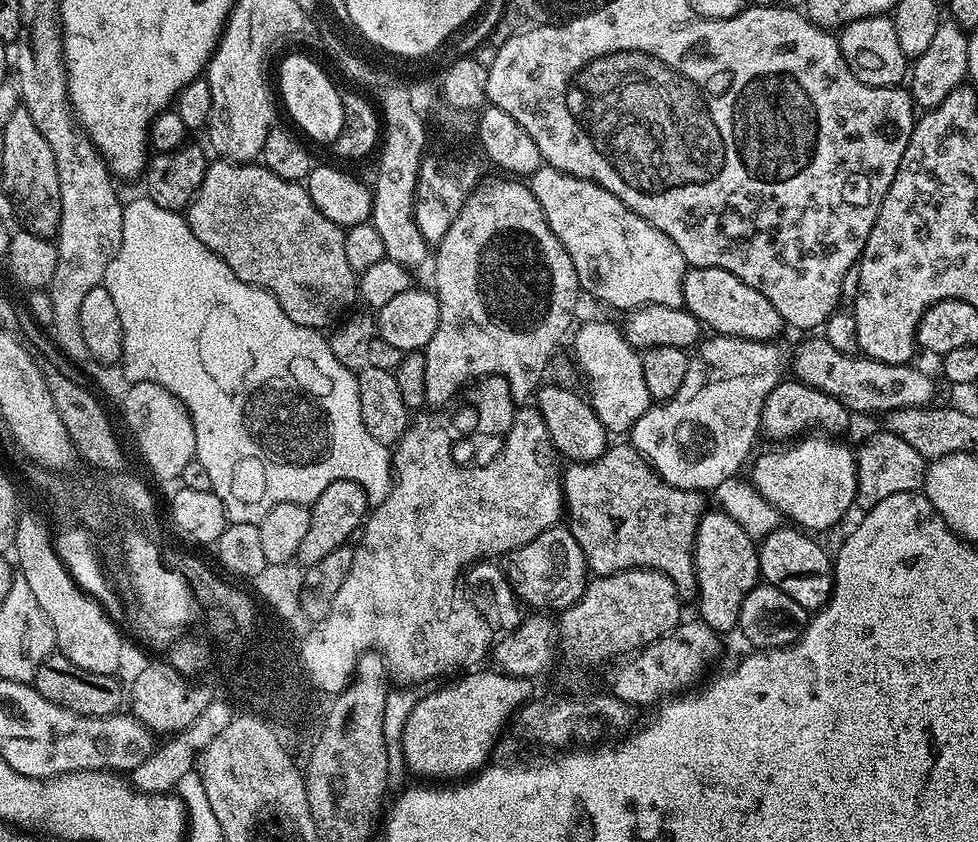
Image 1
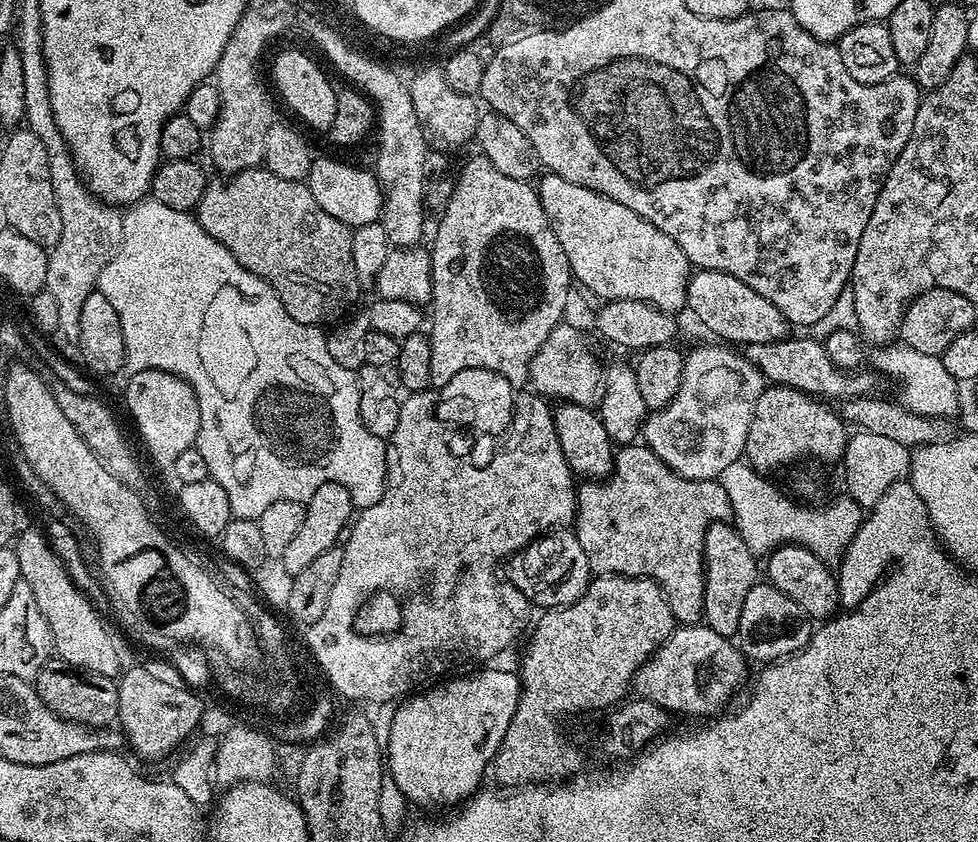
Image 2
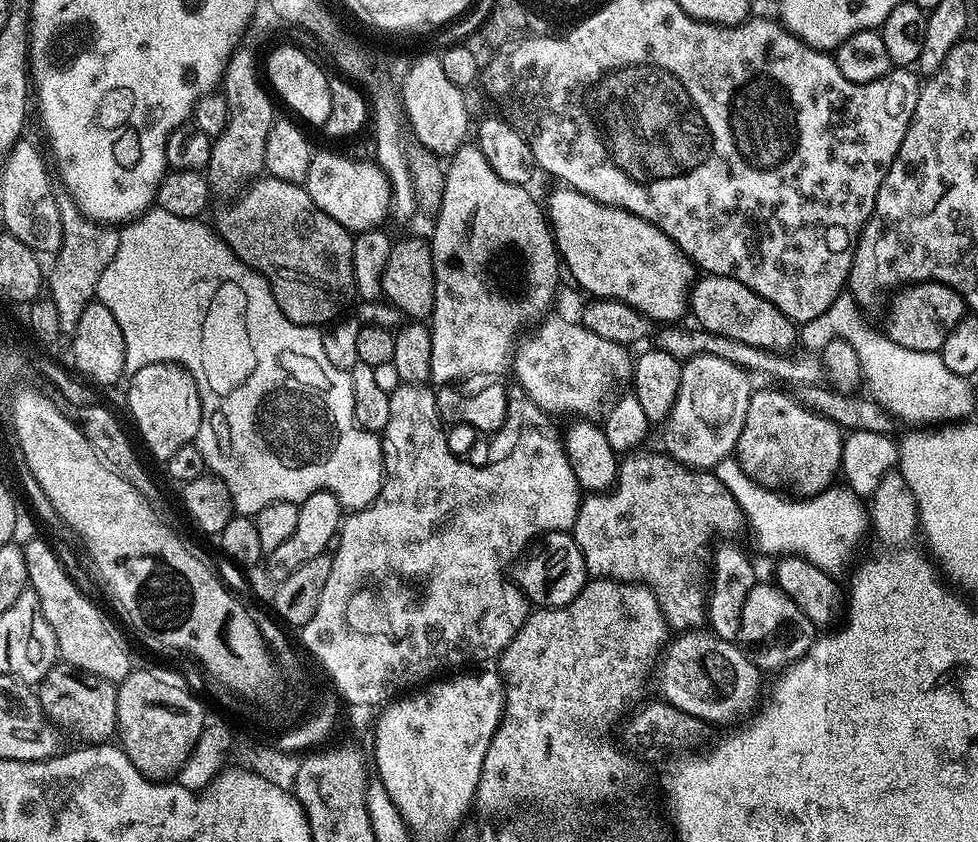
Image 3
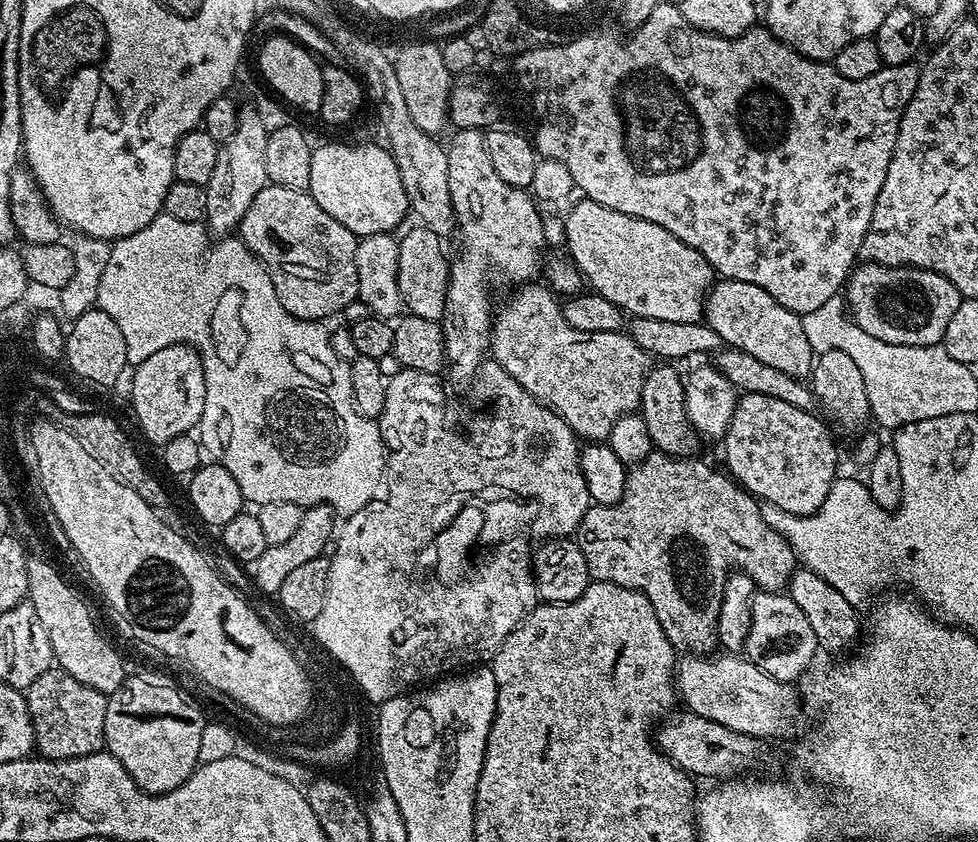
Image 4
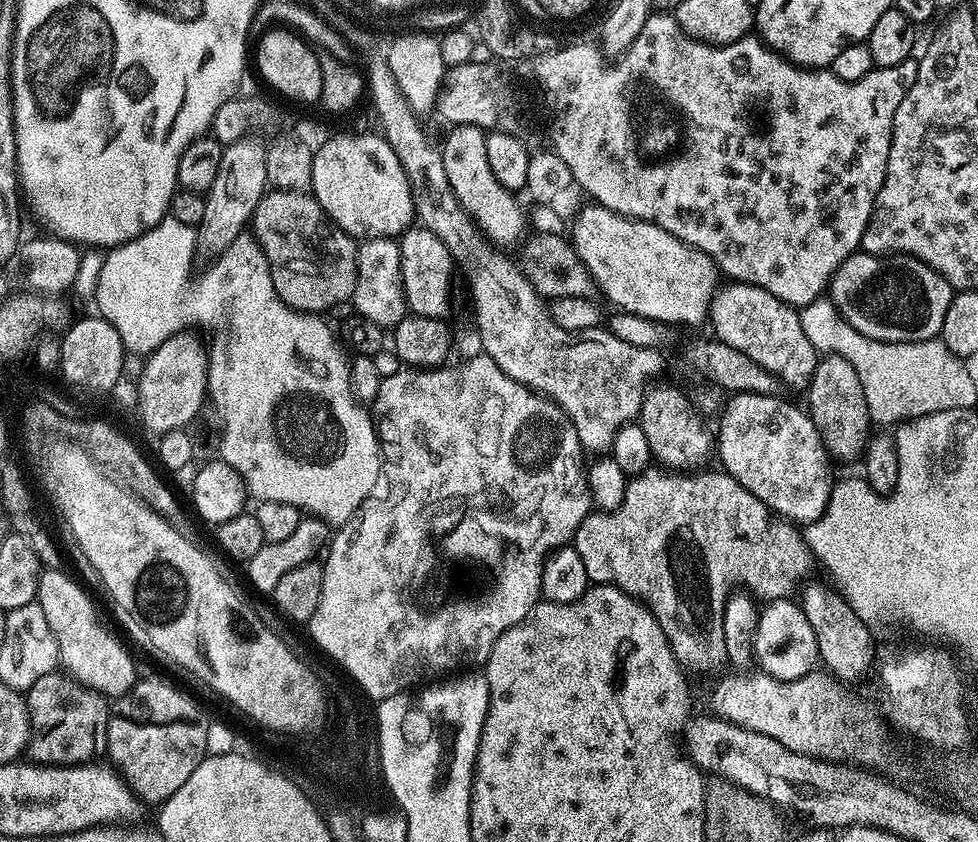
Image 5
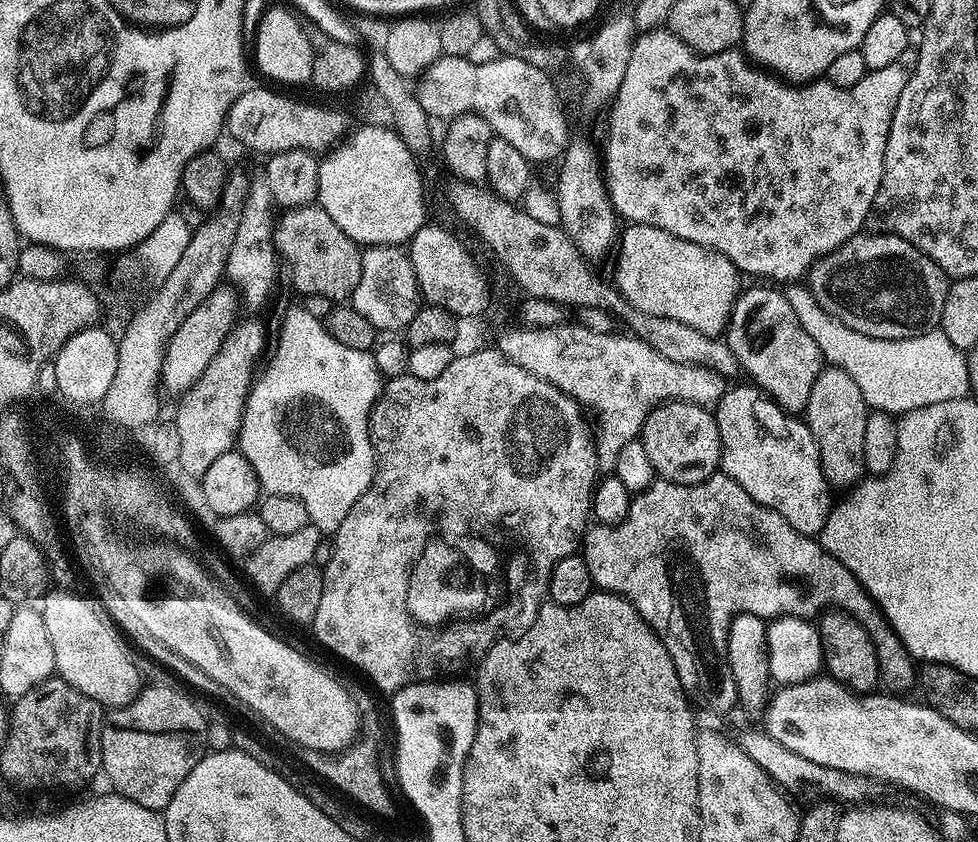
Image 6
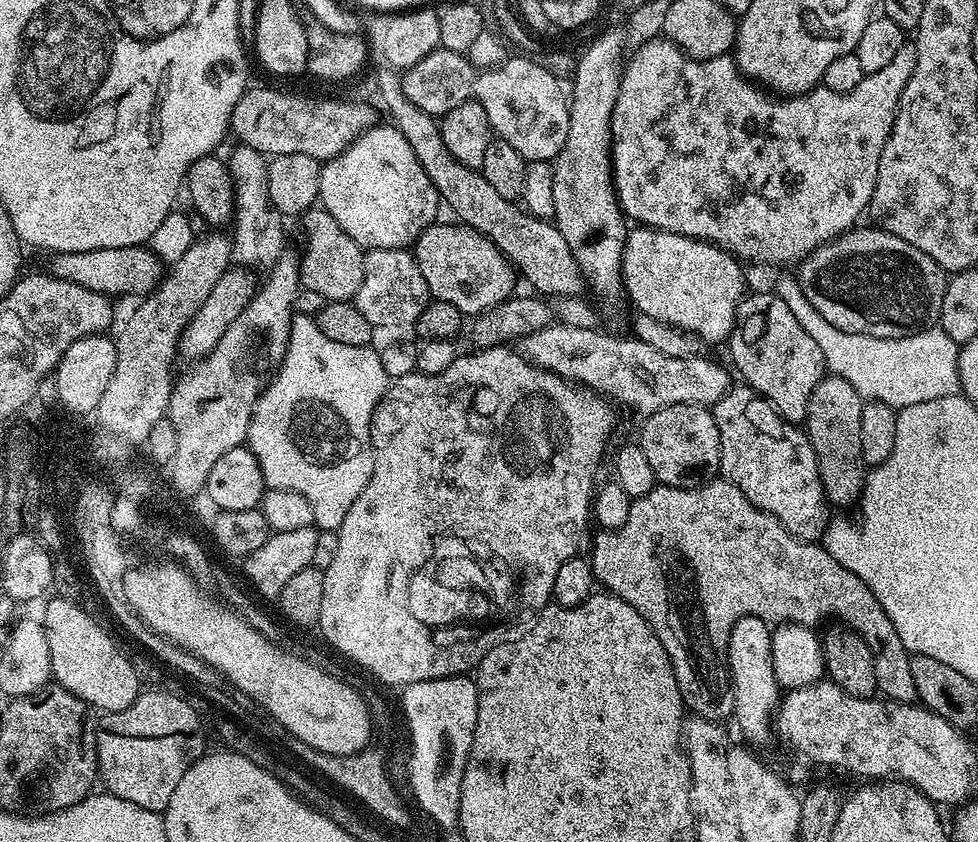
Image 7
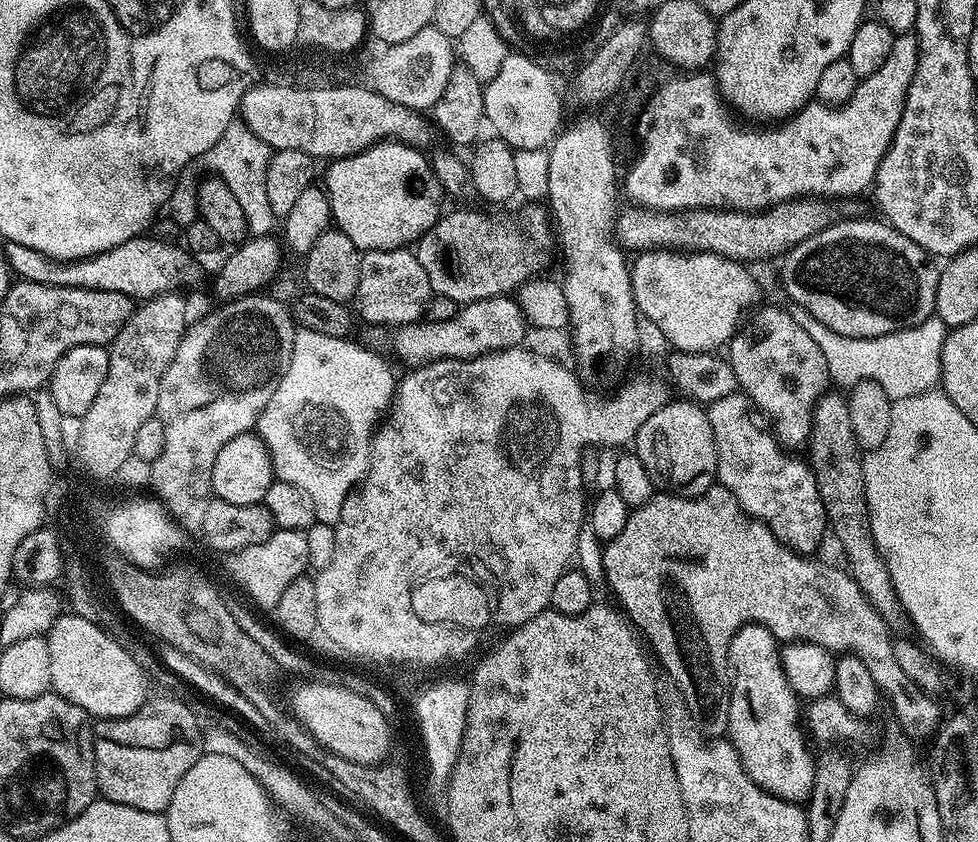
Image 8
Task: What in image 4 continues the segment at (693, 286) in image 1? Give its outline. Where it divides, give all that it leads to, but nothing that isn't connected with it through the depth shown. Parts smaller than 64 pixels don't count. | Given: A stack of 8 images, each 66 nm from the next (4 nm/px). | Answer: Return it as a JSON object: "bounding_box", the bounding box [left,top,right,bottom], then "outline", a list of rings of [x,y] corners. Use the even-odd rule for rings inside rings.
{"bounding_box":[703,279,814,378],"outline":[[[721,279],[713,283],[704,301],[703,319],[714,332],[721,336],[723,343],[729,348],[737,348],[746,354],[754,354],[758,362],[766,362],[766,366],[774,366],[774,370],[782,370],[782,374],[804,378],[812,371],[814,353],[803,330],[801,317],[795,312],[786,310],[782,302],[770,298],[762,286],[754,286],[750,282]]]}

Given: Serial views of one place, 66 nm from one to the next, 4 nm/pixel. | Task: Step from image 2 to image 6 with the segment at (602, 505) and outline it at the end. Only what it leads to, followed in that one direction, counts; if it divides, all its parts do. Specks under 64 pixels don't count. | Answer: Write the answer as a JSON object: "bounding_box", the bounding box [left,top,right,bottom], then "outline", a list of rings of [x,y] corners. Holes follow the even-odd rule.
{"bounding_box":[582,474,918,712],"outline":[[[723,474],[711,476],[697,484],[675,484],[669,480],[656,478],[640,491],[637,491],[632,497],[632,505],[628,508],[627,518],[618,521],[617,524],[596,522],[584,529],[582,555],[586,566],[590,566],[590,578],[593,585],[597,589],[614,592],[618,596],[627,598],[636,607],[641,618],[656,631],[658,638],[666,646],[666,650],[674,662],[674,670],[678,670],[678,682],[682,682],[684,692],[688,695],[688,699],[693,705],[699,706],[701,704],[702,707],[709,708],[712,712],[728,712],[732,707],[737,707],[736,683],[730,674],[730,662],[728,661],[728,637],[724,633],[727,633],[730,622],[739,612],[749,612],[755,616],[763,616],[765,618],[786,615],[812,618],[827,606],[843,608],[845,612],[852,613],[852,617],[855,620],[862,622],[862,626],[870,634],[870,638],[876,647],[876,656],[880,660],[880,674],[883,683],[885,685],[888,683],[892,687],[889,689],[895,690],[900,694],[907,693],[904,691],[912,683],[914,685],[917,683],[918,668],[914,663],[914,657],[906,650],[906,646],[900,641],[895,630],[889,627],[883,613],[873,603],[868,592],[854,578],[854,574],[850,574],[850,570],[846,570],[846,566],[842,566],[842,562],[838,562],[838,558],[834,558],[829,552],[825,552],[819,539],[794,530],[794,526],[790,526],[790,522],[786,522],[786,518],[782,518],[782,514],[778,514],[774,510],[754,502],[754,498],[750,498],[750,494],[746,494],[746,490],[742,490],[742,486],[738,486],[738,482],[734,482],[729,476]]]}

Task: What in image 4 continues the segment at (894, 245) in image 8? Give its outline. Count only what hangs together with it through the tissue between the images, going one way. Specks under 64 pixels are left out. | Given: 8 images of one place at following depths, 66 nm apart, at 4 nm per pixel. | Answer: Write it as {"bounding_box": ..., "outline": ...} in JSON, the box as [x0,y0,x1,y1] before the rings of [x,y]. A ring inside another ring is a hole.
{"bounding_box":[842,262,962,347],"outline":[[[860,262],[848,273],[842,296],[853,322],[882,342],[908,347],[939,345],[946,326],[962,299],[960,292],[942,274],[925,268],[891,268]]]}

